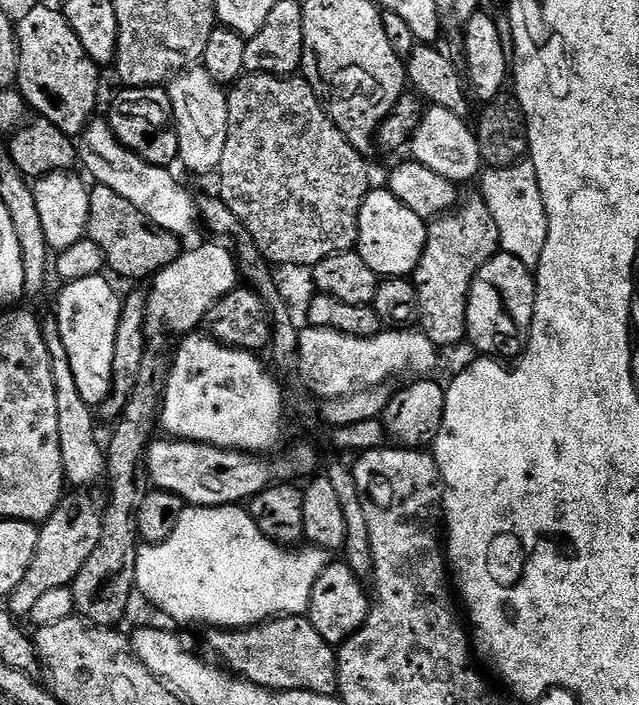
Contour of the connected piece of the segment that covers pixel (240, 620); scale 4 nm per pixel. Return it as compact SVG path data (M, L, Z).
M227 504L217 508L193 508L185 507L182 518L178 518L178 526L174 526L174 534L166 538L166 542L161 544L144 544L137 554L136 583L135 591L140 592L157 608L160 612L165 612L172 620L177 620L180 624L209 624L207 627L212 630L231 630L233 628L253 628L255 624L264 624L268 620L274 620L282 616L303 616L310 606L310 598L314 594L314 582L326 570L330 563L329 553L322 548L311 546L300 546L295 550L274 543L254 522L251 511L247 507Z

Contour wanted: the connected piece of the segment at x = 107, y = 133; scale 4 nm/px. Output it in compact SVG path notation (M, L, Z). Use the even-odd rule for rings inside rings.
M96 118L78 137L78 160L83 171L89 177L93 176L96 184L106 186L114 190L114 194L122 194L126 202L138 206L150 222L162 226L162 230L170 230L170 234L187 238L195 230L200 220L200 210L197 197L191 196L174 177L167 167L159 164L148 164L138 154L134 154L126 146L118 142L116 135L112 133L112 127L107 119Z

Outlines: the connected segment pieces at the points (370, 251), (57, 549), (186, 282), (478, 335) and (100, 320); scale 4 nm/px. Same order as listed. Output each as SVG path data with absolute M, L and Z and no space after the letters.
M387 187L369 191L362 202L362 210L358 214L358 238L355 251L360 253L362 262L374 270L374 274L381 278L393 276L411 277L416 271L418 262L424 253L428 224L410 206L398 202L394 194Z
M88 490L69 491L54 514L50 514L50 518L39 525L38 550L34 550L30 570L26 570L26 578L18 582L6 600L6 607L13 617L31 617L34 606L47 592L72 585L79 570L85 565L86 558L97 549L102 537L104 508L92 494Z
M210 242L194 250L183 251L179 258L156 273L147 289L146 331L149 337L167 337L173 332L183 338L195 332L207 321L212 307L240 282L240 267L231 247L222 242Z
M503 250L497 252L472 279L466 308L467 343L472 343L480 351L477 353L488 358L519 357L528 346L535 301L536 277L533 269L518 262L514 254L506 254Z
M107 275L91 276L67 281L63 285L60 297L56 300L54 315L62 342L66 345L66 355L70 357L70 370L74 370L74 379L78 382L78 391L86 403L93 406L103 405L104 400L112 393L112 367L114 366L114 333L118 331L120 317L121 293L112 289Z

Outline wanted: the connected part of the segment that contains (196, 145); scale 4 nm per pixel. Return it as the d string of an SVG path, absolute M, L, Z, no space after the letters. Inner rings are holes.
M193 66L178 76L172 77L166 88L172 113L176 119L176 133L180 139L179 163L185 164L192 172L204 176L207 172L215 173L222 162L222 150L226 150L226 138L228 137L228 92L221 85L210 78L210 74L203 66Z

